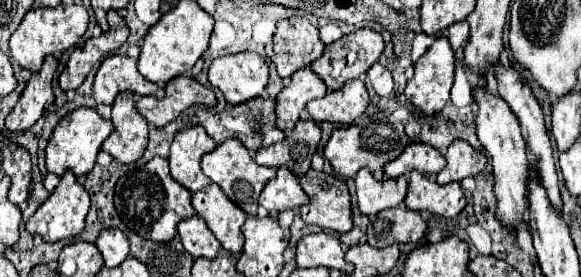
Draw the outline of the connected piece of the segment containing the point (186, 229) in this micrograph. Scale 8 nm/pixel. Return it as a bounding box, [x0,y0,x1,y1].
[177,216,221,258]

